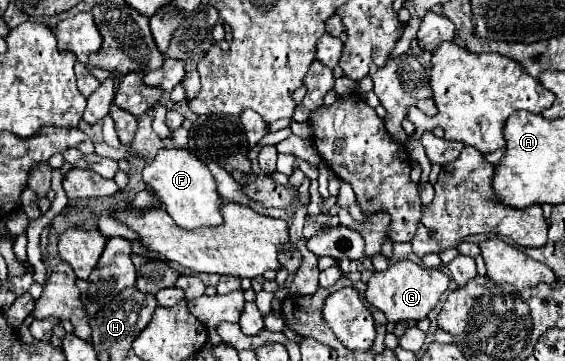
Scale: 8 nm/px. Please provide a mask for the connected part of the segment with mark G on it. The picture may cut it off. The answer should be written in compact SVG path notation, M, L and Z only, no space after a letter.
M401 260L383 272L375 272L367 282L365 300L381 310L389 322L423 320L435 308L441 294L449 288L449 276L437 268L423 268L411 260Z

